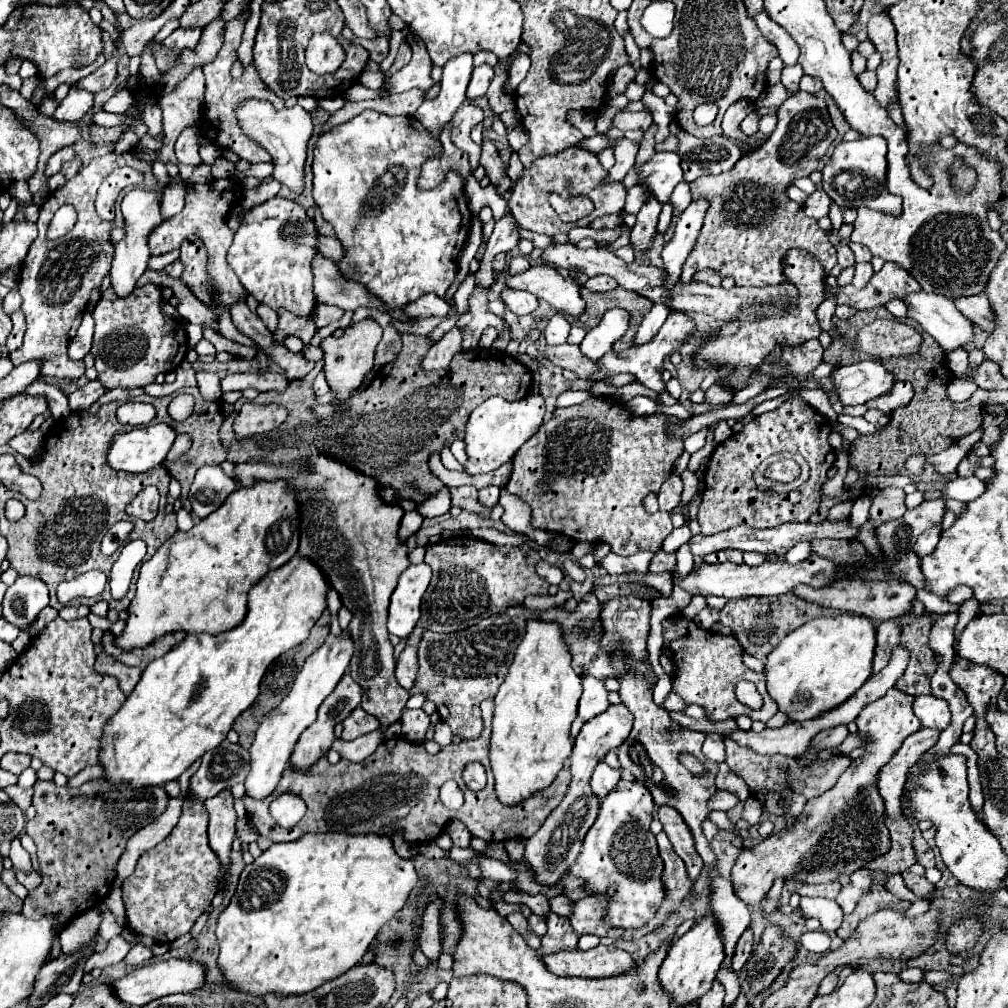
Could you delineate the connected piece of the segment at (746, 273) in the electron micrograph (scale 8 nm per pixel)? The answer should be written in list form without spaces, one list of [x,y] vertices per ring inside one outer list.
[[[808,92],[792,94],[780,108],[818,108],[818,142],[798,142],[798,138],[790,134],[792,126],[782,122],[762,146],[744,154],[732,170],[720,176],[700,176],[690,182],[692,198],[706,198],[710,206],[696,246],[684,264],[682,284],[694,282],[694,274],[700,270],[716,270],[720,278],[732,276],[738,286],[780,284],[786,282],[782,260],[792,248],[802,248],[818,258],[826,276],[830,276],[830,270],[836,266],[836,248],[830,244],[826,232],[786,194],[796,178],[808,176],[818,168],[820,158],[836,138],[836,128],[824,100]]]

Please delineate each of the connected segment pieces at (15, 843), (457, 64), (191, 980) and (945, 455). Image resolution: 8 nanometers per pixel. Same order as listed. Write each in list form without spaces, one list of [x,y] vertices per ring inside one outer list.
[[[14,838],[12,840],[12,846],[10,846],[10,860],[16,868],[20,870],[30,870],[32,868],[32,862],[30,862],[30,854],[22,848],[20,844],[20,838]]]
[[[462,52],[450,58],[444,66],[440,94],[434,100],[426,100],[426,104],[416,110],[414,118],[434,136],[442,132],[444,124],[454,116],[458,106],[466,98],[466,86],[470,82],[472,68],[472,54]]]
[[[172,958],[156,964],[148,964],[142,968],[136,968],[128,976],[120,978],[114,982],[114,990],[118,990],[118,996],[122,1002],[138,1004],[144,1006],[156,998],[168,996],[168,994],[178,994],[178,992],[194,992],[200,990],[206,984],[206,966],[202,962],[194,962],[192,958]]]
[[[978,428],[976,432],[972,432],[970,436],[958,440],[954,446],[950,446],[948,450],[936,454],[936,456],[930,456],[930,464],[934,464],[934,468],[940,472],[940,474],[948,474],[952,470],[956,470],[958,462],[970,452],[972,444],[976,444],[982,436],[982,428]]]

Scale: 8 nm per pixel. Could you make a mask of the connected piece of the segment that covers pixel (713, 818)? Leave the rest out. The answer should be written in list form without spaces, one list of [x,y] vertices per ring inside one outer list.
[[[712,810],[710,814],[708,814],[708,820],[710,822],[714,822],[718,828],[724,828],[724,830],[732,830],[734,834],[738,834],[738,836],[746,836],[746,830],[736,830],[734,828],[734,824],[730,824],[730,820],[728,820],[728,816],[726,816],[726,812],[716,812],[716,810]]]

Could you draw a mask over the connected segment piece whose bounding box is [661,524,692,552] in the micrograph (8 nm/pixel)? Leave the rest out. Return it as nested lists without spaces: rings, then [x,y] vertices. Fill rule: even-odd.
[[[683,525],[680,528],[675,528],[673,531],[665,538],[662,543],[661,549],[666,552],[676,552],[678,548],[689,541],[692,534],[688,525]]]

